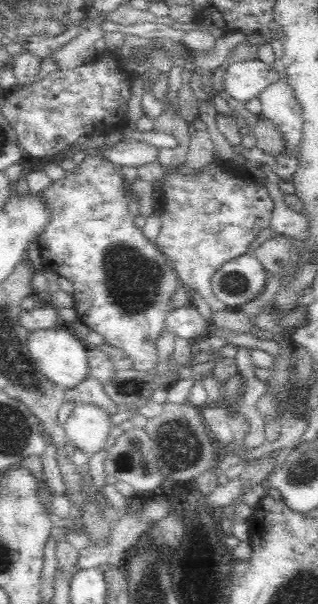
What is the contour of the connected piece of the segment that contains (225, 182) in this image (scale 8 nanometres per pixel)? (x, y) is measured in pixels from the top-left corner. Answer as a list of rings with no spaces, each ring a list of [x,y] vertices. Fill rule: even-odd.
[[[168,170],[163,180],[163,213],[156,246],[165,253],[175,267],[179,280],[186,289],[194,289],[211,311],[229,311],[212,292],[212,277],[228,261],[249,253],[249,245],[257,235],[270,227],[274,201],[266,187],[241,176],[229,178],[225,171],[215,173],[189,173]]]

